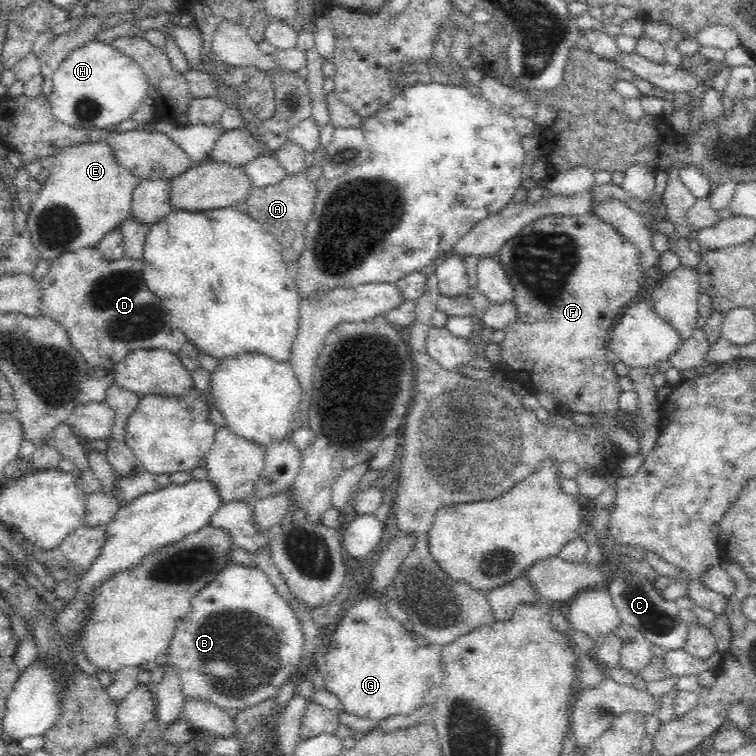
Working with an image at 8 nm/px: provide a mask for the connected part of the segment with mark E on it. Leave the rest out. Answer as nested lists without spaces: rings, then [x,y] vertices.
[[[100,141],[97,143],[82,143],[81,145],[72,145],[66,147],[62,150],[61,153],[55,154],[54,158],[52,158],[52,165],[48,168],[50,175],[46,182],[42,184],[42,190],[36,195],[32,197],[32,204],[27,214],[27,228],[30,233],[30,239],[32,245],[37,250],[38,255],[44,261],[48,261],[49,266],[54,264],[62,254],[74,254],[74,252],[78,253],[78,250],[94,250],[100,246],[100,242],[106,238],[106,234],[108,234],[112,230],[116,230],[122,226],[122,224],[129,218],[131,214],[131,203],[133,200],[133,193],[136,189],[136,186],[141,182],[141,179],[132,175],[128,172],[128,169],[122,169],[120,165],[114,159],[114,155],[112,154],[112,149],[104,141]]]

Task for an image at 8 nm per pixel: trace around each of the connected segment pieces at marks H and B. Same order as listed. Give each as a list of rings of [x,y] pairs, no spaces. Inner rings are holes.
[[[90,41],[71,51],[59,64],[53,76],[53,87],[48,99],[52,116],[62,124],[79,129],[116,128],[122,121],[130,120],[134,112],[142,106],[142,102],[147,98],[148,85],[146,75],[132,57],[116,50],[111,44]]]
[[[230,564],[230,566],[222,568],[222,570],[194,596],[191,602],[190,612],[178,623],[177,629],[173,634],[167,653],[170,657],[168,665],[174,665],[174,667],[182,671],[180,677],[182,677],[182,693],[185,699],[202,698],[216,704],[216,706],[222,708],[222,710],[226,712],[231,709],[243,711],[255,704],[278,696],[280,688],[291,678],[295,669],[302,665],[301,657],[302,648],[304,646],[304,638],[302,635],[298,618],[294,615],[292,609],[290,609],[288,602],[282,599],[282,596],[276,591],[274,585],[270,583],[270,579],[268,579],[266,573],[264,573],[262,569],[259,569],[257,566]]]

